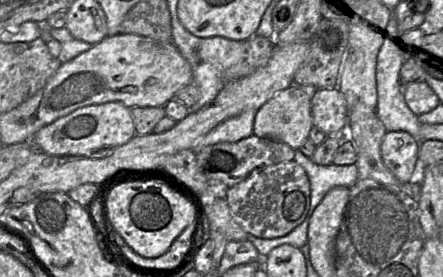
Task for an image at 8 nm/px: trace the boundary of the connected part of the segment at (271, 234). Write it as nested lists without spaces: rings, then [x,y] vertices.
[[[288,161],[256,169],[245,180],[228,189],[226,201],[236,223],[249,235],[273,239],[287,235],[305,220],[310,207],[310,197],[310,182],[305,170],[295,161]]]

